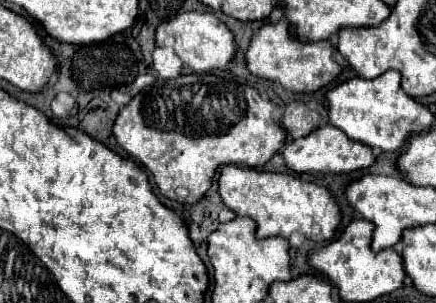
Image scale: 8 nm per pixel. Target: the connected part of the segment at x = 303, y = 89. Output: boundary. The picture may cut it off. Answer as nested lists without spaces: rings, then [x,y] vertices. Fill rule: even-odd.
[[[279,19],[275,23],[267,23],[259,27],[253,33],[249,41],[249,49],[245,53],[245,61],[251,75],[257,75],[267,81],[277,81],[287,91],[293,93],[313,93],[329,85],[341,73],[339,63],[335,63],[331,55],[333,55],[333,47],[329,41],[319,41],[319,43],[295,41],[289,37],[287,19]]]

